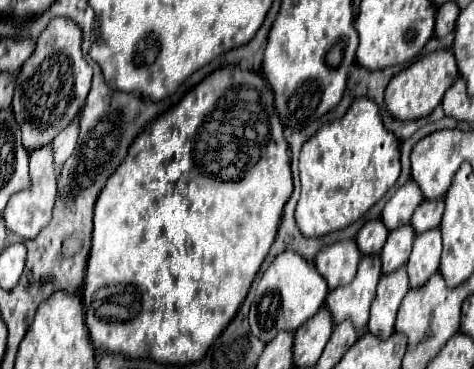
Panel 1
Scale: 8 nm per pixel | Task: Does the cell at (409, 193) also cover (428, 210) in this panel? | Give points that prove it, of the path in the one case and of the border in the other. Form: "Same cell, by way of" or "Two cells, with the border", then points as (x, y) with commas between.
Two cells, with the border (410, 224), (411, 217), (413, 216), (415, 209), (418, 209), (418, 206), (424, 200)

